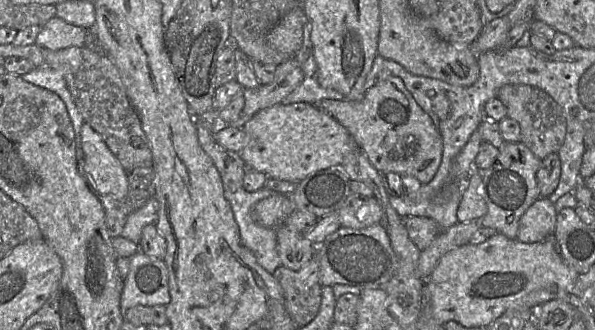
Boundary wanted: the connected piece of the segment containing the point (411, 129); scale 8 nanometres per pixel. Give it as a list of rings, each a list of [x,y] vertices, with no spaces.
[[[391,76],[387,81],[376,83],[366,90],[361,101],[323,99],[317,107],[349,132],[380,174],[411,176],[422,185],[436,175],[442,158],[441,135],[400,78]]]

